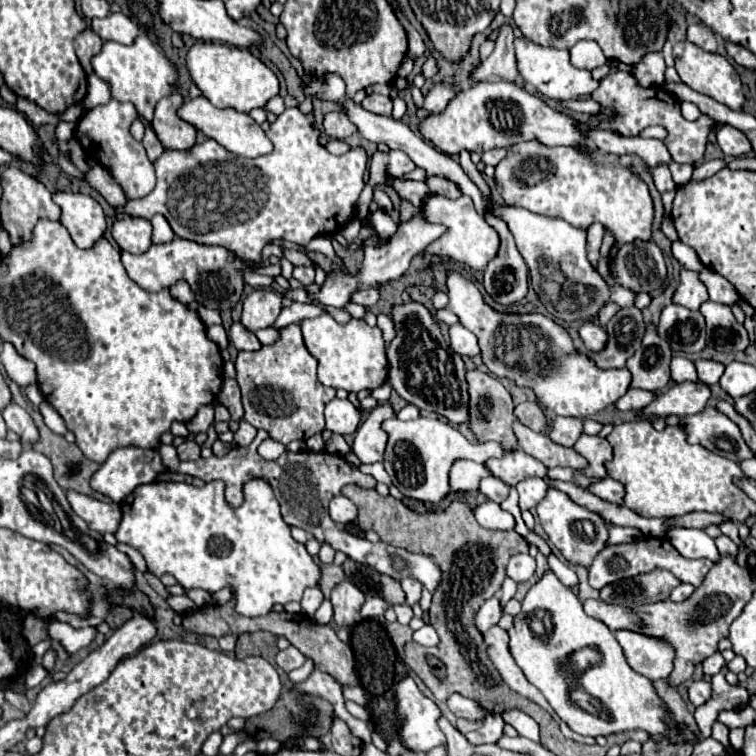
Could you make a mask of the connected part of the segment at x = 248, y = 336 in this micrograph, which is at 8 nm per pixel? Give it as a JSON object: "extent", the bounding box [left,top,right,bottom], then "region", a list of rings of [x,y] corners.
{"extent":[229,323,261,351],"region":[[[233,323],[233,325],[231,325],[229,337],[231,337],[233,345],[235,345],[239,351],[257,351],[257,349],[261,349],[259,339],[257,339],[251,331],[247,331],[241,323]]]}

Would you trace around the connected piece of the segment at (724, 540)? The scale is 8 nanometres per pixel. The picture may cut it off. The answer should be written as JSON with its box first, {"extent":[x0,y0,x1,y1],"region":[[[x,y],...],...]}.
{"extent":[715,535,739,555],"region":[[[727,535],[717,537],[717,539],[715,539],[715,545],[717,545],[717,549],[719,549],[723,555],[737,555],[737,551],[739,551],[739,547],[737,547]]]}

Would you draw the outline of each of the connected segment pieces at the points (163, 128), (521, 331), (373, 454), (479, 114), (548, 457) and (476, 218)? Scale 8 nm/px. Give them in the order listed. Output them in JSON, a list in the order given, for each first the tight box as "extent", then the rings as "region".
[{"extent":[153,89,197,149],"region":[[[175,89],[169,97],[163,97],[157,103],[155,109],[155,119],[153,119],[153,131],[157,133],[159,141],[167,149],[189,149],[195,145],[197,139],[197,129],[189,123],[185,123],[177,115],[177,107],[181,107],[183,95]]]},{"extent":[447,273,631,419],"region":[[[447,273],[447,309],[459,315],[461,323],[479,339],[483,363],[497,377],[509,377],[517,385],[535,391],[535,397],[553,415],[571,415],[589,419],[597,411],[615,403],[631,385],[627,369],[601,371],[593,361],[579,355],[569,333],[553,319],[541,313],[509,315],[491,309],[479,289],[459,273]]]},{"extent":[353,405,393,463],"region":[[[389,405],[375,407],[369,417],[359,425],[353,441],[353,453],[361,459],[361,463],[375,463],[383,461],[383,451],[387,443],[387,435],[381,429],[381,423],[393,417],[393,409]]]},{"extent":[419,81,587,155],"region":[[[481,81],[475,87],[463,89],[453,101],[451,105],[441,113],[441,115],[429,115],[419,123],[419,131],[421,135],[431,141],[441,153],[447,155],[457,155],[459,151],[487,151],[487,149],[495,149],[495,147],[513,147],[521,141],[529,141],[529,139],[539,139],[543,145],[585,145],[587,139],[575,129],[575,123],[569,115],[553,111],[551,107],[547,107],[539,97],[527,93],[525,89],[517,87],[515,83],[509,81]]]},{"extent":[513,421,585,471],"region":[[[519,421],[513,423],[513,433],[519,441],[519,449],[539,459],[545,467],[571,467],[575,471],[585,467],[585,459],[581,459],[577,451],[553,443],[545,433],[535,433]]]},{"extent":[423,195,499,271],"region":[[[429,195],[423,203],[423,217],[429,223],[447,227],[447,231],[425,249],[427,255],[437,255],[437,257],[463,263],[473,271],[485,271],[487,263],[497,255],[499,235],[497,231],[493,231],[493,227],[485,223],[485,217],[475,211],[475,205],[467,195],[461,195],[459,199],[447,199],[443,195]]]}]

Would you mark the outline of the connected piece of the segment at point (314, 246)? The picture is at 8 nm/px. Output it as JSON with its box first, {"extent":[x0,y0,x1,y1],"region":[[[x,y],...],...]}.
{"extent":[304,236,348,273],"region":[[[323,236],[315,237],[304,247],[304,249],[306,251],[316,251],[324,254],[332,259],[335,263],[339,264],[345,273],[348,273],[345,265],[343,265],[343,262],[339,259],[339,257],[337,257],[337,255],[335,255],[335,251],[330,239],[327,239]]]}

